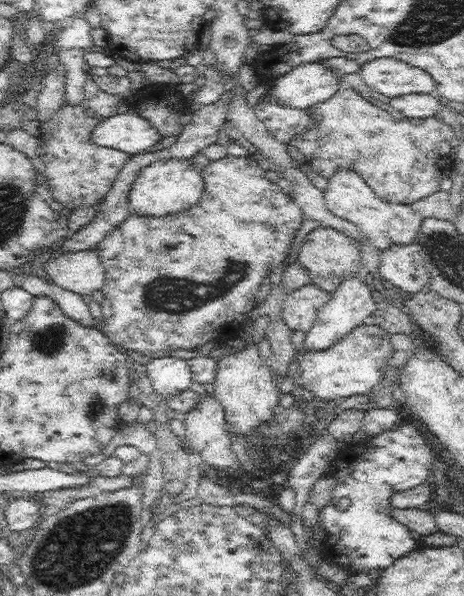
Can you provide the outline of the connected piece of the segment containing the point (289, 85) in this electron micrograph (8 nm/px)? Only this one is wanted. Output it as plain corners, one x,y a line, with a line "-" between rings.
322,60
313,63
301,63
293,67
287,74
283,74
272,82
271,89
266,93
270,101
276,101
283,107
295,109
308,109
329,99
342,86
339,77
334,75
332,69
325,67

